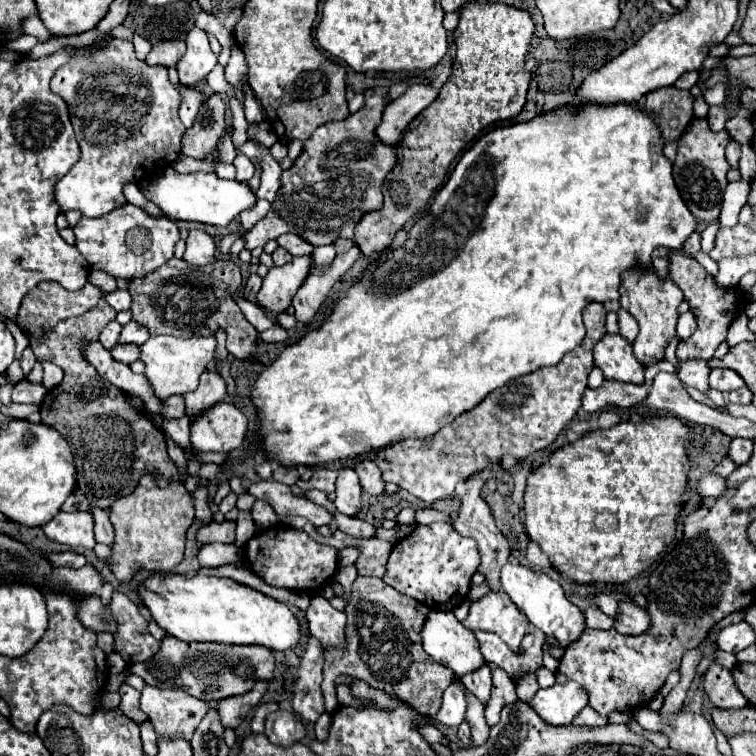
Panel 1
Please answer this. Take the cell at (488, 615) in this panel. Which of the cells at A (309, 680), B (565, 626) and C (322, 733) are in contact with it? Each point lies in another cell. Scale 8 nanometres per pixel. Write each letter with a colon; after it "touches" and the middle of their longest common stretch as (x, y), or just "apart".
A: apart
B: touches (518, 607)
C: apart

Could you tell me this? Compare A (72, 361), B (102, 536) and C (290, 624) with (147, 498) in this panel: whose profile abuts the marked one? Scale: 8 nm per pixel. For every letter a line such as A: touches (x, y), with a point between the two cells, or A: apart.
A: touches (138, 483)
B: touches (112, 527)
C: touches (163, 573)

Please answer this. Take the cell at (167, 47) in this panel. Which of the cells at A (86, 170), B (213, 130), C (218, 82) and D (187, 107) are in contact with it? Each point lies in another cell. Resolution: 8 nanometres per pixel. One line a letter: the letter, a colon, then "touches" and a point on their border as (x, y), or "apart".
A: touches (156, 65)
B: apart
C: apart
D: apart

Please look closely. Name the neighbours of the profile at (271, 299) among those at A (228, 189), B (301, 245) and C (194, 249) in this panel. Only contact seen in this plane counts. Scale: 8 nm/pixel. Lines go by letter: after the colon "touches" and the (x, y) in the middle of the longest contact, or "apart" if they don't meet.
A: apart
B: touches (303, 255)
C: apart

